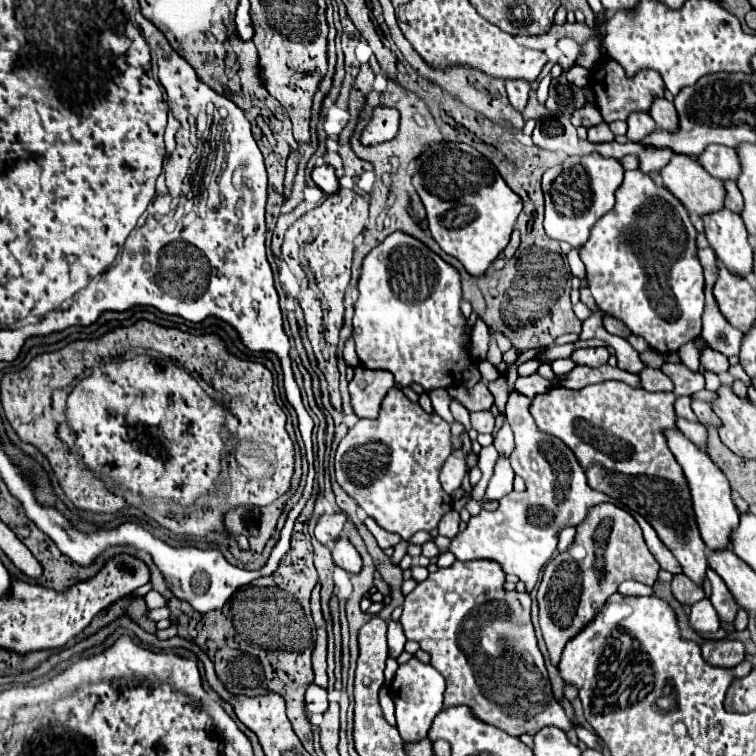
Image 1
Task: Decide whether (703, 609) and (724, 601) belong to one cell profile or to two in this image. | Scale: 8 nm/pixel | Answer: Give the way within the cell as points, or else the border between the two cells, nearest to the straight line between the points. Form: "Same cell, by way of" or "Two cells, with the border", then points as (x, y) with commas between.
Two cells, with the border (706, 577), (708, 577), (708, 580), (711, 582), (712, 587), (710, 602), (712, 603), (714, 610), (716, 610), (719, 619), (721, 620)

